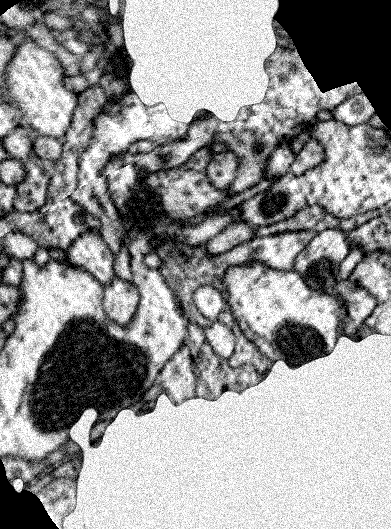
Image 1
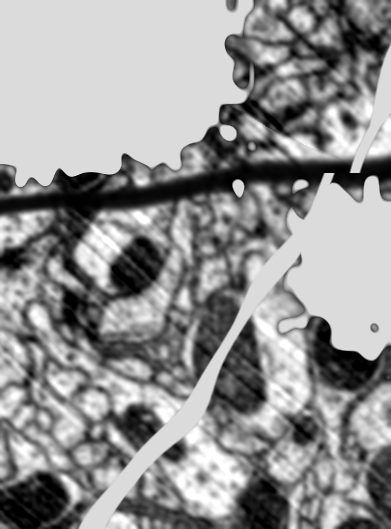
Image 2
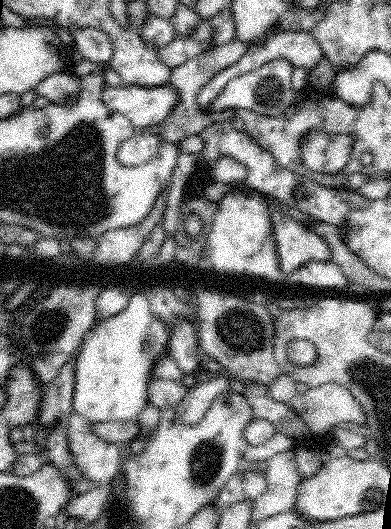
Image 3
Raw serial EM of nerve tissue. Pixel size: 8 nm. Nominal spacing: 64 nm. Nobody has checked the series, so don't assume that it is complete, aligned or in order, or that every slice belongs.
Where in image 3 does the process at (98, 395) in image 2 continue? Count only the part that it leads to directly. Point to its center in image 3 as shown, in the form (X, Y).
(259, 432)

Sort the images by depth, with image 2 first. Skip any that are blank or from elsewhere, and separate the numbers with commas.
2, 1, 3

